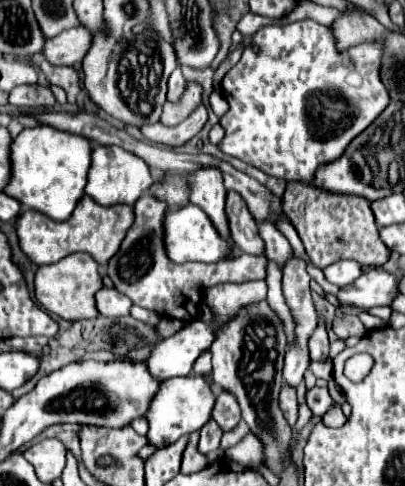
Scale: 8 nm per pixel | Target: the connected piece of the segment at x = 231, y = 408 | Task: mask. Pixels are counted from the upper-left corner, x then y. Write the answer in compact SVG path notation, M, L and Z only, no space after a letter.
M222 391L218 395L218 401L216 401L216 407L214 407L214 421L218 423L218 427L222 431L230 431L238 425L240 421L240 409L238 409L238 403L236 399L228 393L228 391Z

